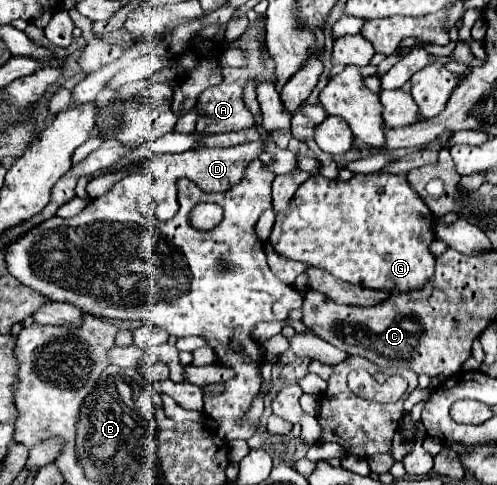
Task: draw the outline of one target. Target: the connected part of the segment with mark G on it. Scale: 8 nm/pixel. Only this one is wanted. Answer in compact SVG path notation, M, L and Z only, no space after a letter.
M382 171L368 175L356 173L348 181L312 175L306 183L302 183L302 187L298 187L290 211L276 217L270 243L288 259L322 267L330 275L354 285L396 295L422 289L434 275L436 257L430 251L430 243L434 241L434 221L428 219L432 219L432 211L402 175Z

